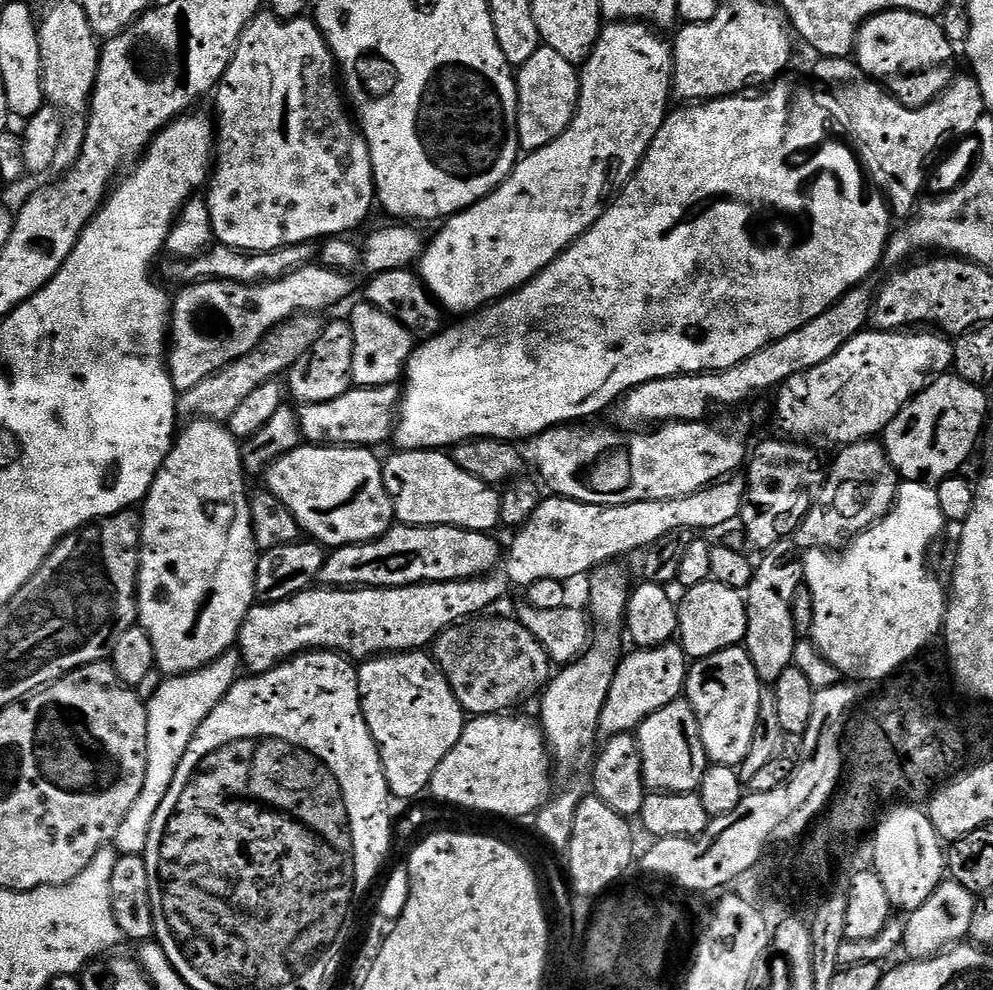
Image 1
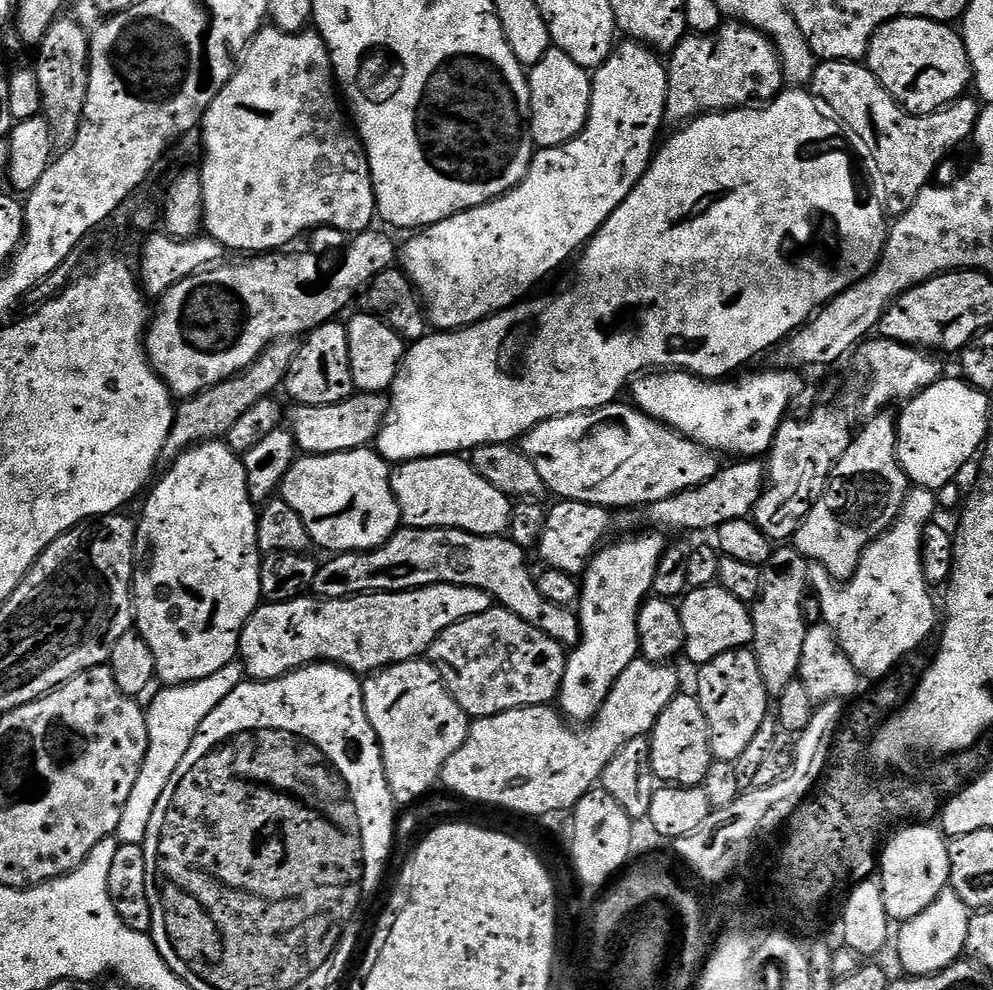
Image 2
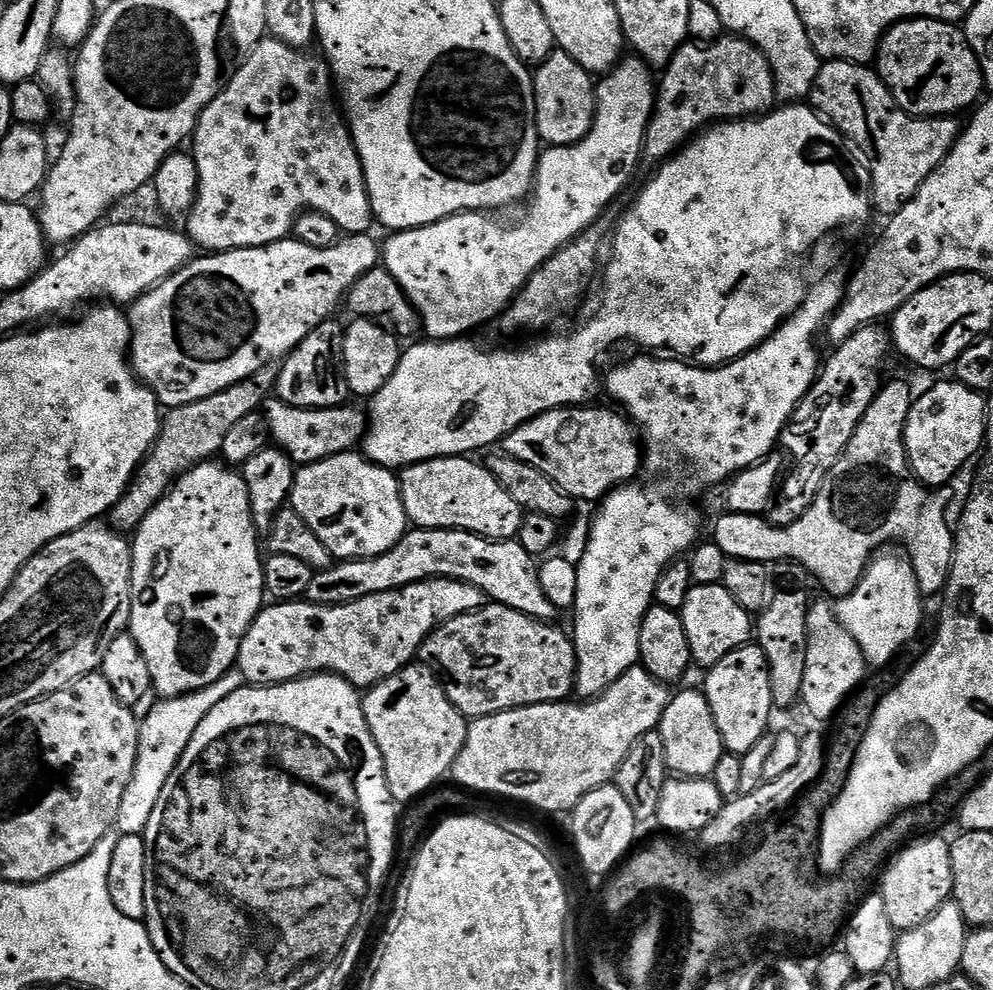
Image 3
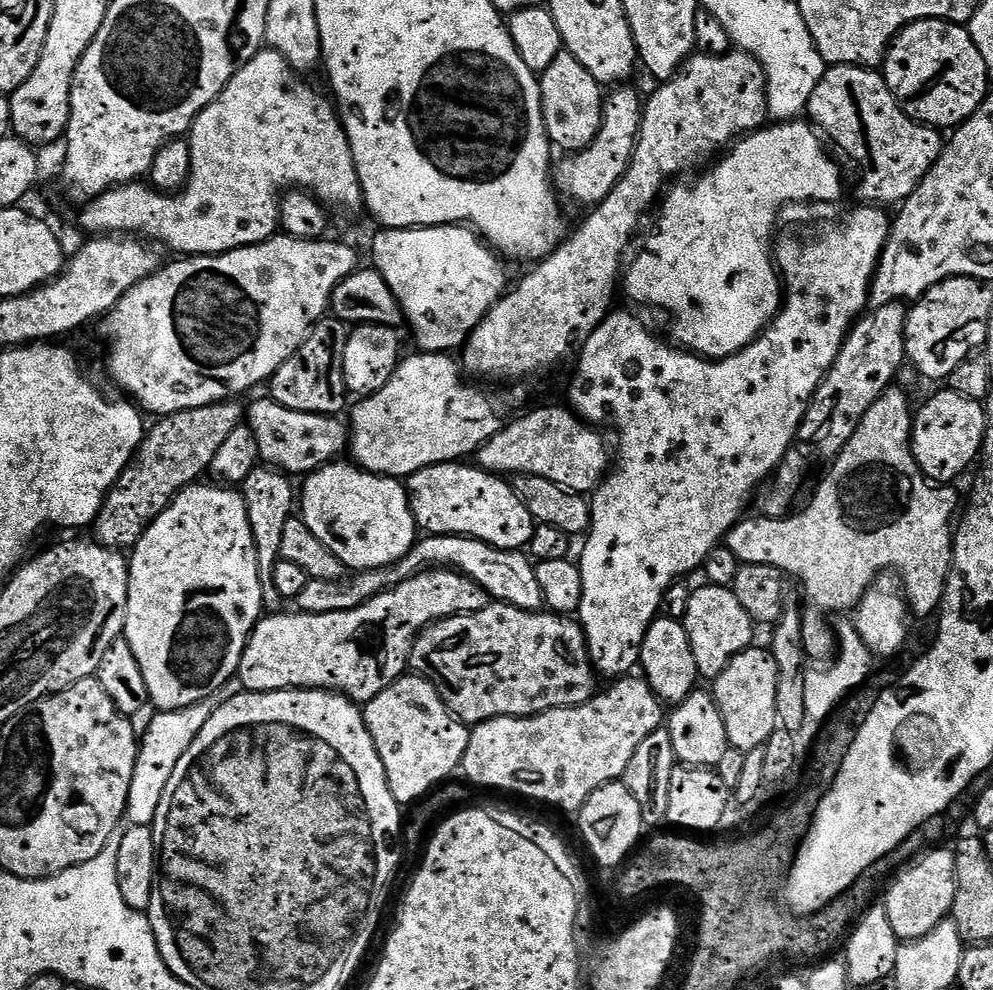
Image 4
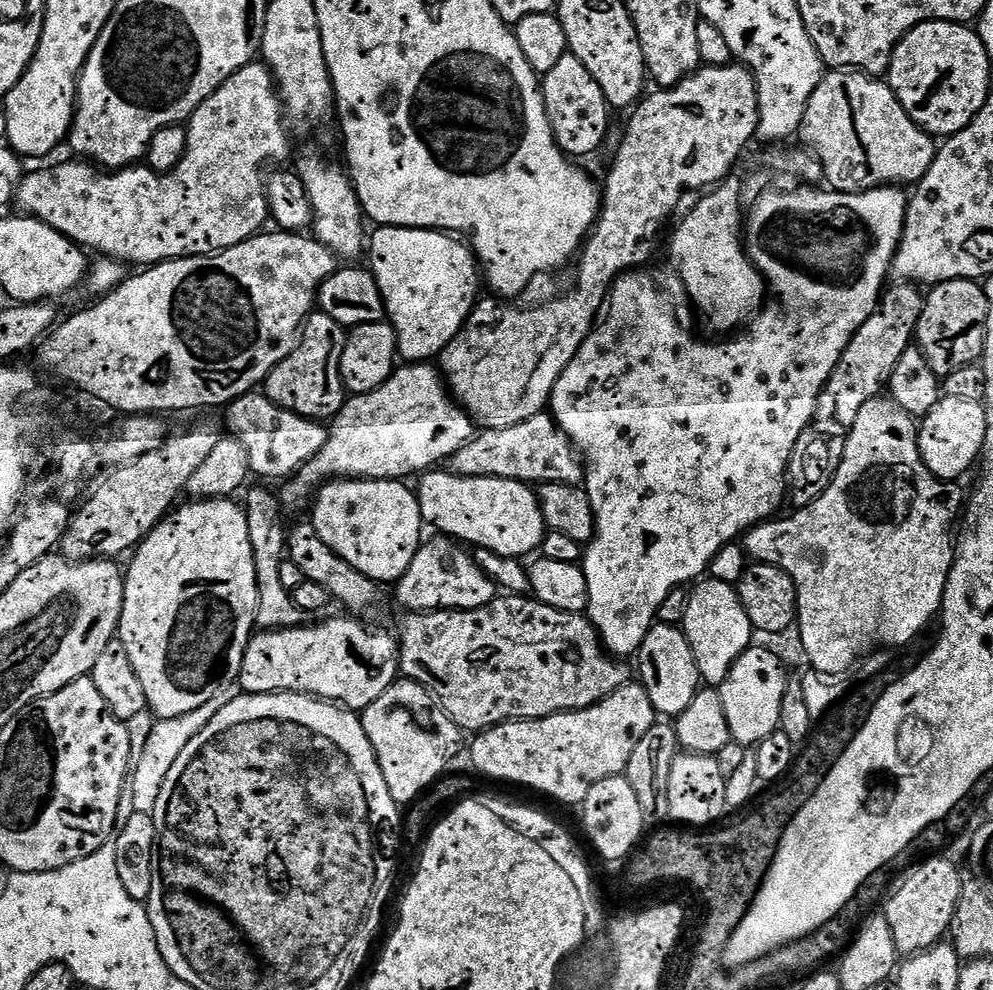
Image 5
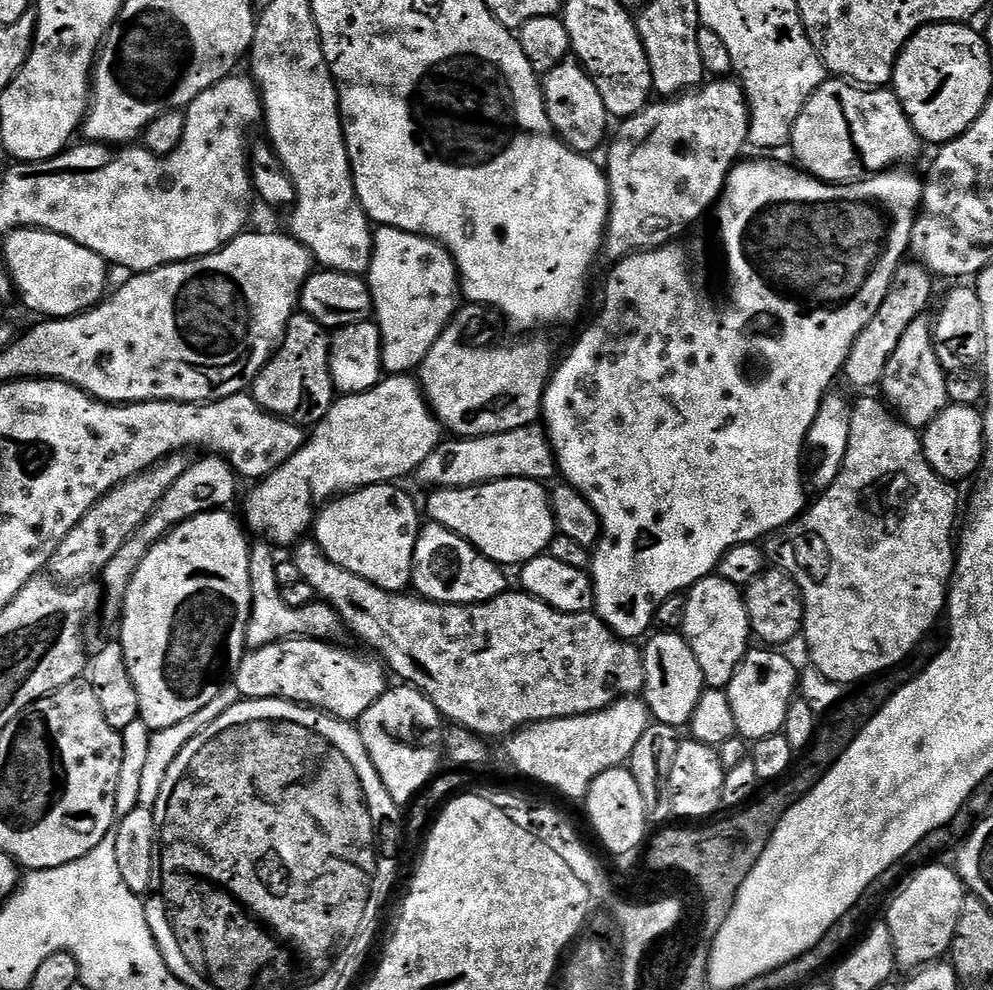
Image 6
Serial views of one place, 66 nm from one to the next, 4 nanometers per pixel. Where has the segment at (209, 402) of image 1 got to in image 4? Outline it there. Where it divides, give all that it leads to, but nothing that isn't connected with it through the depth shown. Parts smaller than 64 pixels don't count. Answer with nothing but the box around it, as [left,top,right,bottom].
[94,399,246,550]

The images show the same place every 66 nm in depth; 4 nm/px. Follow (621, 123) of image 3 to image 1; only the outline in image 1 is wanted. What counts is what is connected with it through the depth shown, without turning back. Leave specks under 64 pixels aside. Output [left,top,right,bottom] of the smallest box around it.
[418,22,673,318]

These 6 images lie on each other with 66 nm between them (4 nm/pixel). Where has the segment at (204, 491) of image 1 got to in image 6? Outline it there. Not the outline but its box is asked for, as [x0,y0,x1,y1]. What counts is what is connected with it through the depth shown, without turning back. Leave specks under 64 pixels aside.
[118,510,252,730]

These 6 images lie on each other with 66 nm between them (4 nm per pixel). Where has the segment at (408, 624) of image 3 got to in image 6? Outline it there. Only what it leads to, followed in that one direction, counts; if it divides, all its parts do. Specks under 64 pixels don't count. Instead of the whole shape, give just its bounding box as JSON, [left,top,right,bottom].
[234,522,509,722]

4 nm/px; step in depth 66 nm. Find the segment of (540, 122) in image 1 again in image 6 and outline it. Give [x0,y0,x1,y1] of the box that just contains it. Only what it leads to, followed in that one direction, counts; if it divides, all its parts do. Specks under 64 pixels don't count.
[542,58,610,154]

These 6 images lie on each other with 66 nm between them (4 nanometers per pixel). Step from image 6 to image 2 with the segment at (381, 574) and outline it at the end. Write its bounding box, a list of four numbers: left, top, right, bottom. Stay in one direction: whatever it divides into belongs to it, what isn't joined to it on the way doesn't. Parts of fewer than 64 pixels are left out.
[279,447,401,553]

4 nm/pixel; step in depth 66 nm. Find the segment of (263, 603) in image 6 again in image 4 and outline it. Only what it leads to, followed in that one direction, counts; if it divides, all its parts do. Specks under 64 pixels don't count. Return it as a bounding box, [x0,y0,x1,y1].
[242,466,298,610]

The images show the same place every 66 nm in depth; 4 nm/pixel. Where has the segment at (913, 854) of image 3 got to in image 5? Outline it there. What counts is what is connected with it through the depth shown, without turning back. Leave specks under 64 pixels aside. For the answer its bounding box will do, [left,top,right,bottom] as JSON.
[882,858,962,958]

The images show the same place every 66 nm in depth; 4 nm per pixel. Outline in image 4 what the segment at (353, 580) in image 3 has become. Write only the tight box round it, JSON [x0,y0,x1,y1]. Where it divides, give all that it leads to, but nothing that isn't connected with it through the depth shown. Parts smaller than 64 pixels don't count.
[294,534,545,612]

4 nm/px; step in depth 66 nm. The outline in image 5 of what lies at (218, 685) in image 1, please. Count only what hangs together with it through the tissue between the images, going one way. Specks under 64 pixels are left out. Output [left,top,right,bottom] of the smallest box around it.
[130,683,242,813]

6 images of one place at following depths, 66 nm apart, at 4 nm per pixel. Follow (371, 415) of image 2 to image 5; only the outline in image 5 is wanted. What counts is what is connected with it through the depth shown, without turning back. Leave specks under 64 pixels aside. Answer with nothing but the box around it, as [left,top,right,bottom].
[226,390,328,481]

